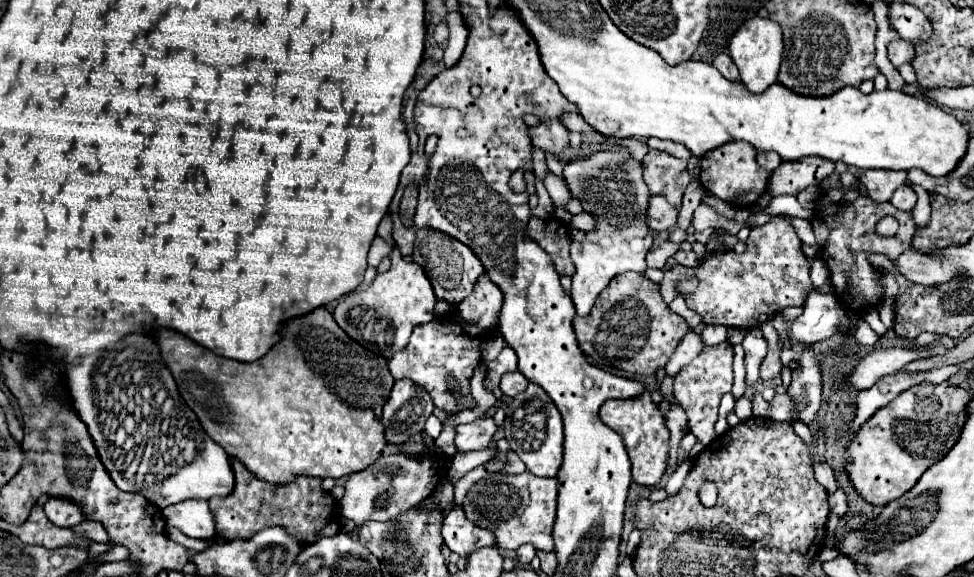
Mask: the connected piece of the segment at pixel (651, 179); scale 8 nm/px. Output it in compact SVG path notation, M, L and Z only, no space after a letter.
M650 150L644 160L644 182L652 194L662 194L670 204L680 206L682 194L690 184L686 160L678 160L666 152Z

